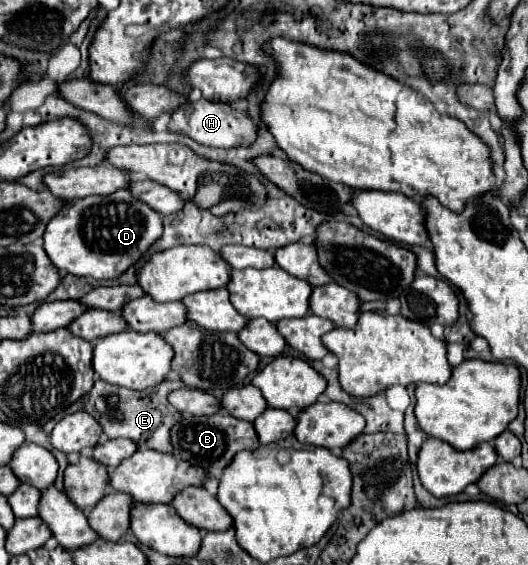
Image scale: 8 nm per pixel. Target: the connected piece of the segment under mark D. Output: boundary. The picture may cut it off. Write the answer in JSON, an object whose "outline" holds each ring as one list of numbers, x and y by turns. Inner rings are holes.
{"outline":[[117,190,107,196,87,196,83,200,65,202,61,212,57,212,45,228,43,248,61,272,95,280,113,280,137,262,161,232,163,222,153,208,133,198,129,190]]}

